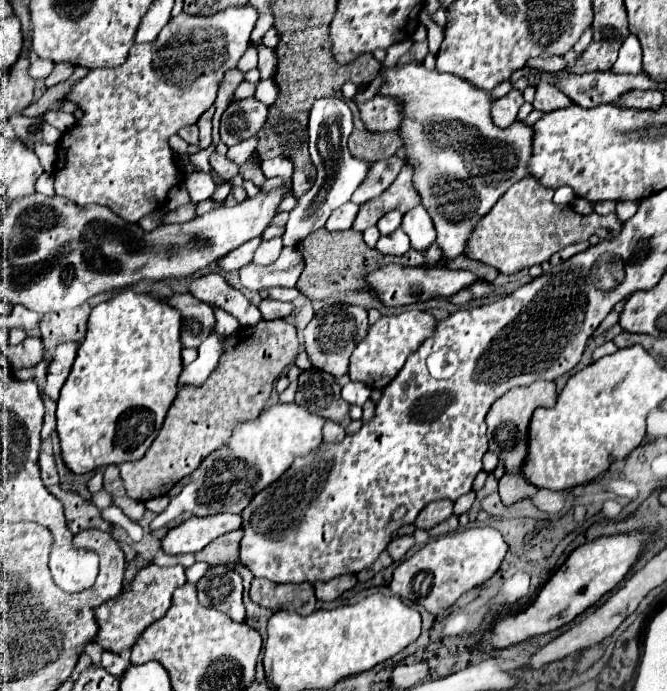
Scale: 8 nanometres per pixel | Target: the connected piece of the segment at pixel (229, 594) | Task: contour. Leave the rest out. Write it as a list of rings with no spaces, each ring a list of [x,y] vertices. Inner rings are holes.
[[[211,566],[207,574],[197,582],[197,594],[203,606],[225,612],[235,622],[245,620],[241,576],[229,566]]]

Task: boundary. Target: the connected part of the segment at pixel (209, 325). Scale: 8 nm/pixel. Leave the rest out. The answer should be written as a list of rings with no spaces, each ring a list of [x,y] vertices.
[[[189,292],[173,294],[167,298],[167,304],[179,310],[183,324],[181,324],[181,344],[185,348],[199,348],[199,344],[213,332],[215,316],[213,308]]]

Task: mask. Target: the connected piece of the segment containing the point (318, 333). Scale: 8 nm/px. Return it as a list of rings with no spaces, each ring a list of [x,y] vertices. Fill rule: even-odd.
[[[325,304],[305,328],[305,352],[313,368],[329,372],[335,378],[341,378],[349,368],[349,358],[355,346],[367,334],[367,310],[353,304]]]

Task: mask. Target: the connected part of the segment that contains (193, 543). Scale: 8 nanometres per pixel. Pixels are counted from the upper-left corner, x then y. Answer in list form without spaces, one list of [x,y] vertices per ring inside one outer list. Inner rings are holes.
[[[217,514],[217,516],[203,516],[203,518],[189,518],[161,538],[161,550],[167,554],[185,554],[185,552],[199,552],[215,538],[241,528],[239,514]]]

